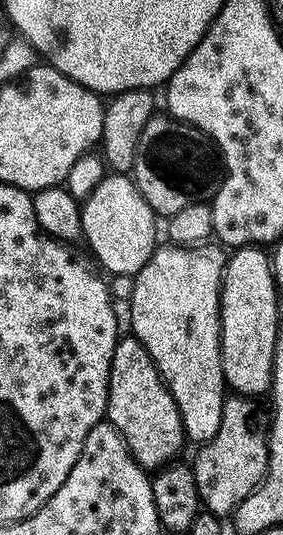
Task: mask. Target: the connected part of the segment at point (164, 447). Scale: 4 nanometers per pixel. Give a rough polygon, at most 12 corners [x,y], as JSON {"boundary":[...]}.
{"boundary":[[123,335],[105,419],[134,461],[165,468],[180,410],[148,350]]}

